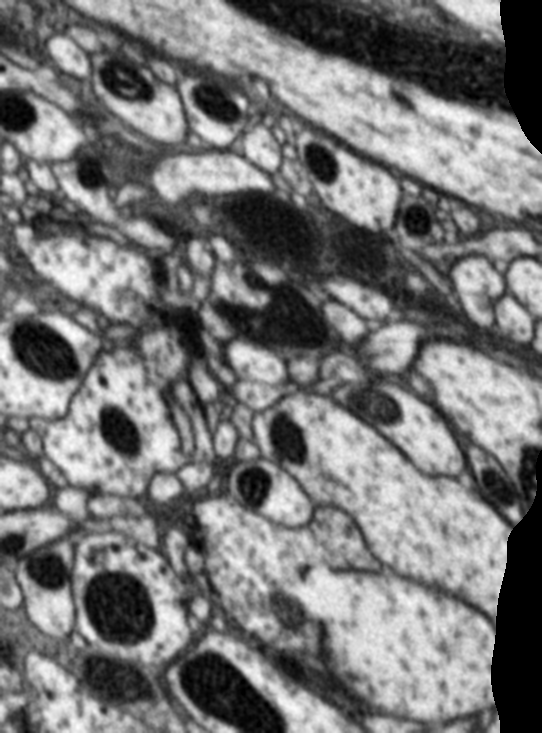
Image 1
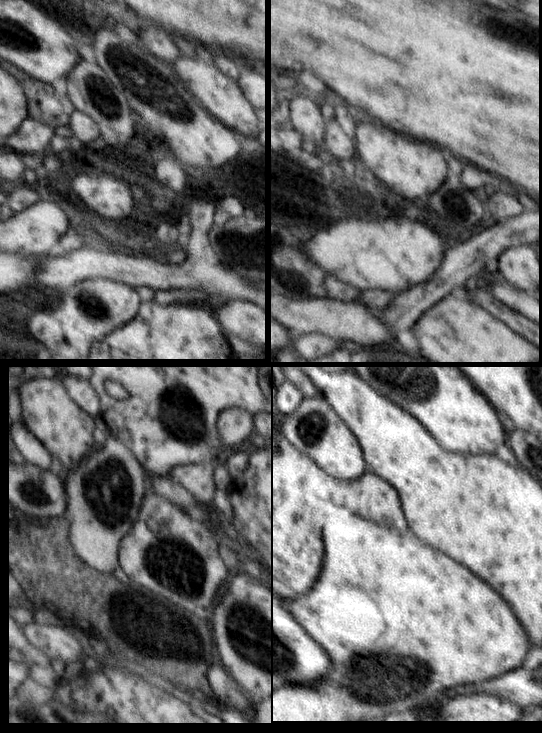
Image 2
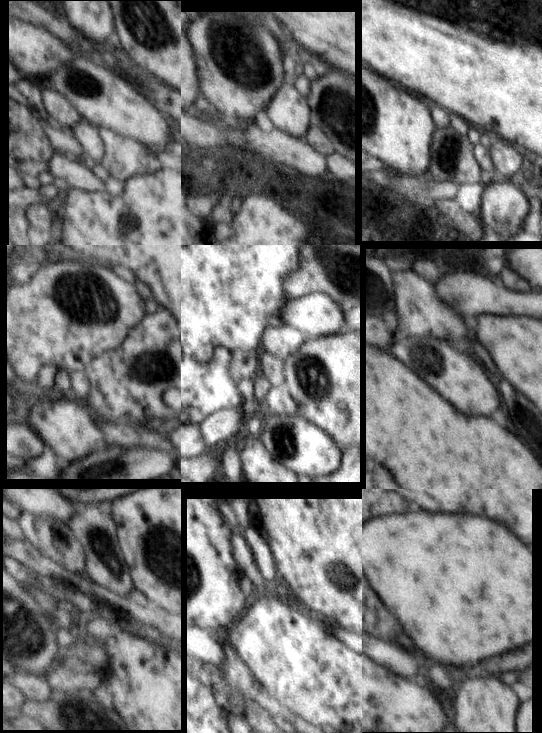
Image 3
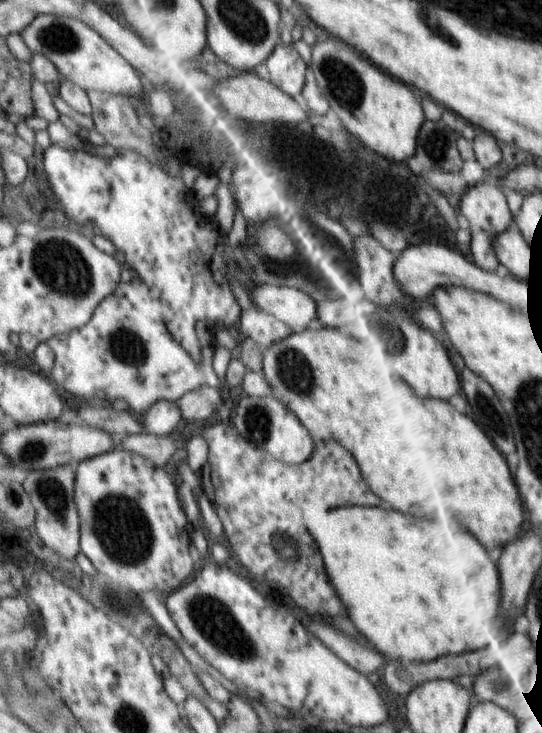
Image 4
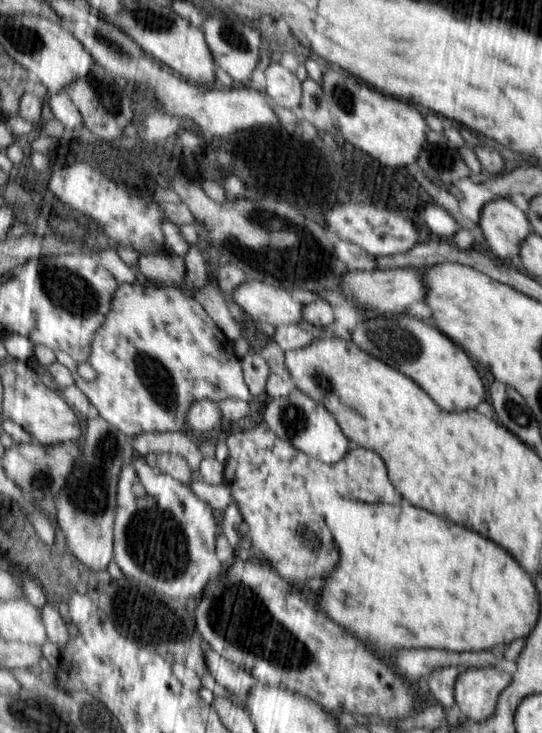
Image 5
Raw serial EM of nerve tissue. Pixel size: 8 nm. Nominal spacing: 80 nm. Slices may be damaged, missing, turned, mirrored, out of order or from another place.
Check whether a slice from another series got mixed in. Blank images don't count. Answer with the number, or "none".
none

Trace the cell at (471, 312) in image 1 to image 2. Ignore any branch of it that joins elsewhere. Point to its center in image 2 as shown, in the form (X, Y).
(520, 267)

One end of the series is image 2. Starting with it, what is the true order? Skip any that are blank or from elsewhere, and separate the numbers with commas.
2, 5, 1, 4, 3

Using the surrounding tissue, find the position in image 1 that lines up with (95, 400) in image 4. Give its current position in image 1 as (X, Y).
(84, 480)

